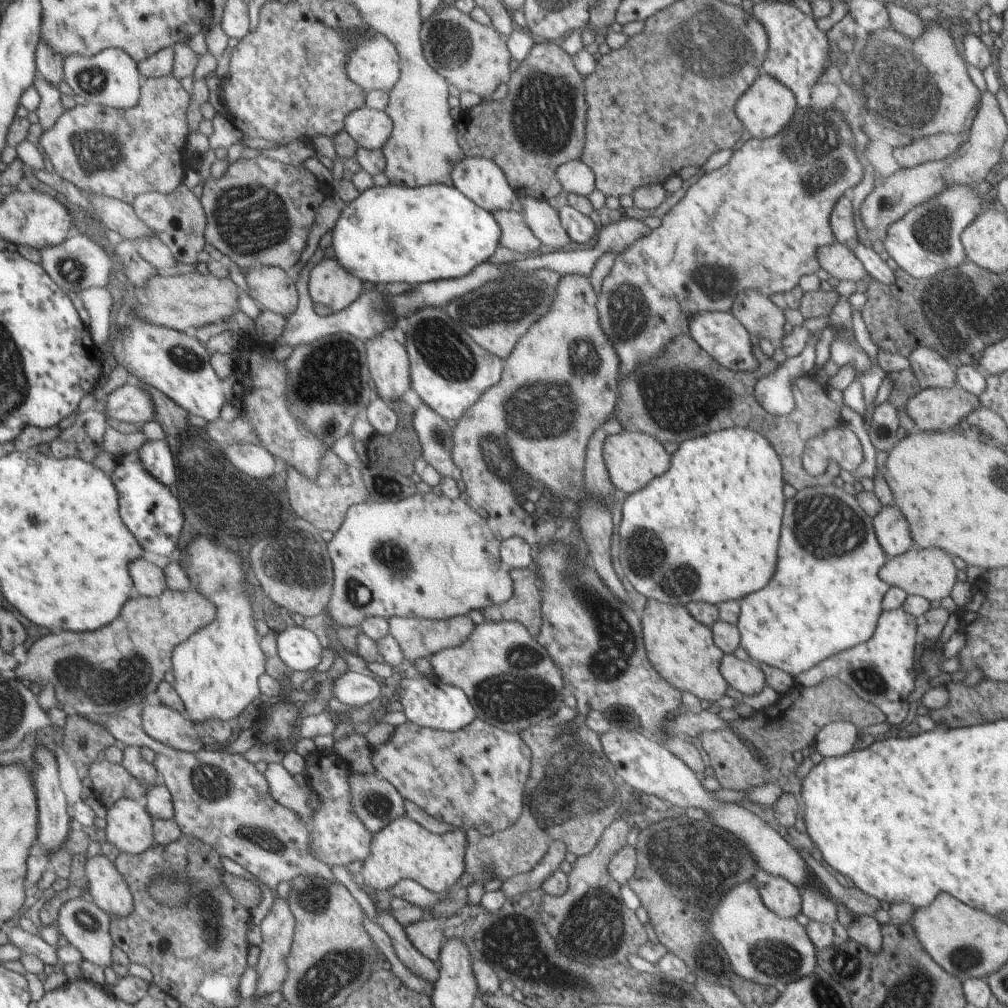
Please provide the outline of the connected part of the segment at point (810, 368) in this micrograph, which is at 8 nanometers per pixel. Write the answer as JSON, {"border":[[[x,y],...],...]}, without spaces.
{"border":[[[820,332],[812,333],[798,356],[788,357],[786,362],[780,364],[778,370],[760,378],[755,384],[755,399],[766,412],[772,415],[788,415],[794,410],[792,386],[800,376],[812,374],[815,370],[814,346],[818,344],[820,335]]]}

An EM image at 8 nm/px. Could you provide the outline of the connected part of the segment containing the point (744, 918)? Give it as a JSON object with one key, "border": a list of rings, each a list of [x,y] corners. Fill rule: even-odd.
{"border":[[[754,883],[730,888],[711,912],[707,932],[722,946],[735,974],[760,986],[784,988],[814,972],[817,949],[795,918],[782,918],[768,910]]]}

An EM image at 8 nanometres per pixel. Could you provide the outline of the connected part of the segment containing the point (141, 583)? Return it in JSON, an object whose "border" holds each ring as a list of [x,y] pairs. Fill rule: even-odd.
{"border":[[[144,557],[130,564],[129,574],[134,579],[134,586],[140,596],[158,598],[167,589],[165,572]]]}

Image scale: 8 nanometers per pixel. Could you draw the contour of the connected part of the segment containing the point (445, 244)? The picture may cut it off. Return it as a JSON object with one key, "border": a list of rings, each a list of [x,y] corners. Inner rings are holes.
{"border":[[[431,184],[418,188],[373,185],[344,207],[332,229],[331,245],[340,266],[363,282],[373,282],[379,287],[400,282],[416,285],[468,276],[495,254],[502,236],[500,229],[491,212],[468,200],[454,185]]]}

